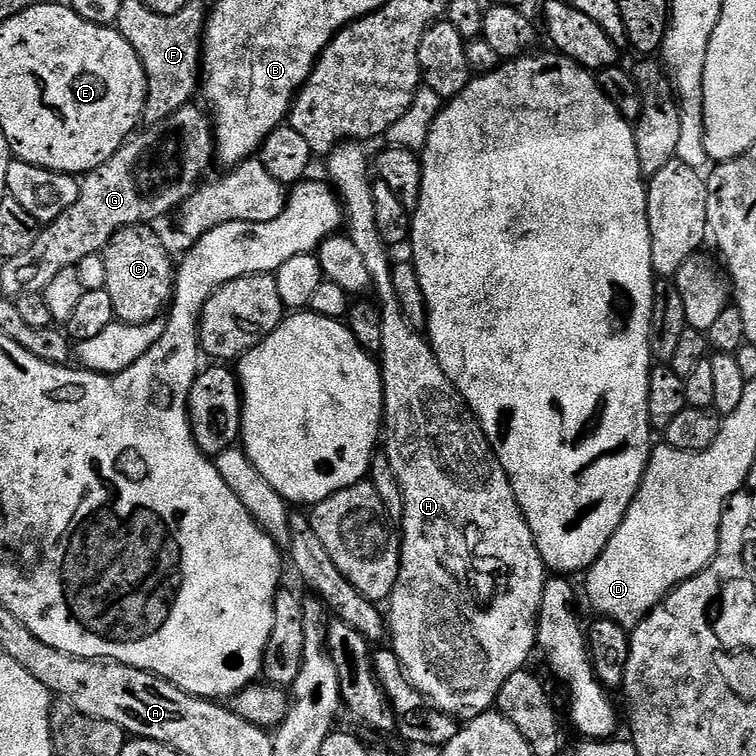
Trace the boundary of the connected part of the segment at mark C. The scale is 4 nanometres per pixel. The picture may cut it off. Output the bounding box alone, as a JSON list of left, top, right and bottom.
[102,224,174,324]

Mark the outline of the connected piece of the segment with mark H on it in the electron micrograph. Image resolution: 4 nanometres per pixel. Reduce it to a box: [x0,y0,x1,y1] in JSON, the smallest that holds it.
[326,142,546,722]

